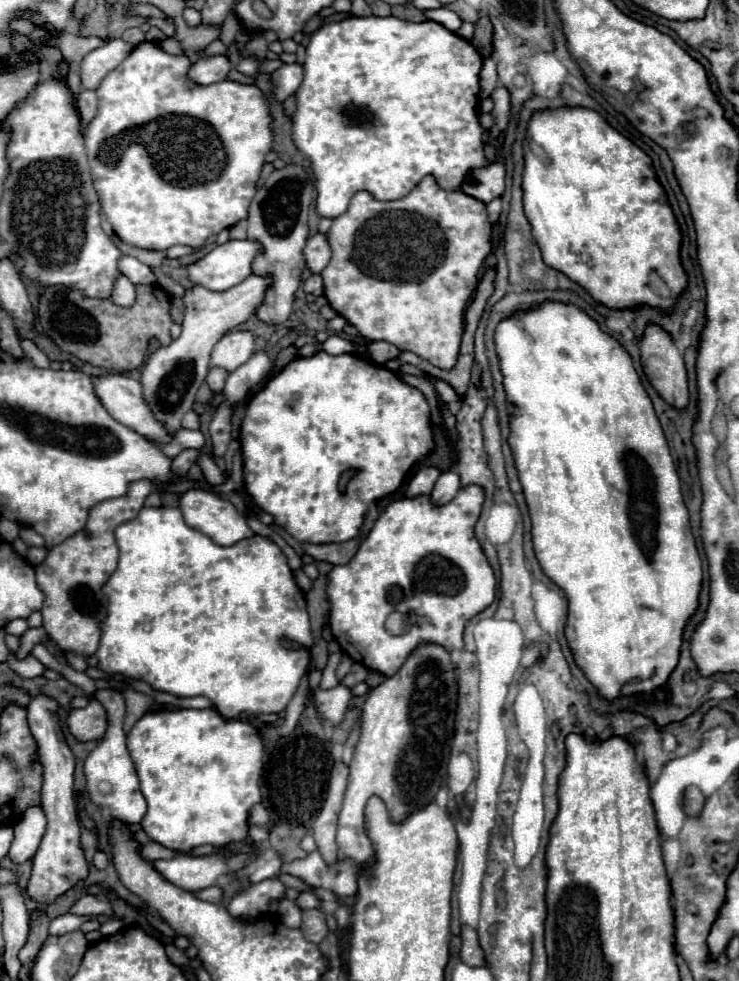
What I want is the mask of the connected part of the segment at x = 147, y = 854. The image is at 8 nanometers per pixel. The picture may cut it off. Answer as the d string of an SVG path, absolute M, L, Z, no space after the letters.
M149 842L149 844L141 844L141 846L139 846L139 854L141 854L147 862L153 862L153 860L159 860L159 858L171 858L171 856L175 856L175 854L179 854L179 852L173 852L173 850L165 848L165 846L159 846L157 842Z

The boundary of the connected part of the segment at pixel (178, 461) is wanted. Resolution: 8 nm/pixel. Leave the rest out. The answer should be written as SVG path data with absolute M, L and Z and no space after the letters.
M183 450L177 458L173 458L171 472L183 478L187 474L187 470L191 468L191 464L197 460L197 456L199 456L199 450Z

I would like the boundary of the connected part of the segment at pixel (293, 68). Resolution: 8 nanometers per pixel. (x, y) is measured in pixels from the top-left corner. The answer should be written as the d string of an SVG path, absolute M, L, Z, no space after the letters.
M283 64L279 70L271 74L271 80L275 86L273 98L277 102L283 102L299 88L299 82L303 80L303 68L299 64Z

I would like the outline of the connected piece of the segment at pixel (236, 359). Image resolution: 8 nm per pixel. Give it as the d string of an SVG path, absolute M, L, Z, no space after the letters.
M233 330L225 334L213 348L213 364L229 372L239 368L255 352L255 336L249 330Z

